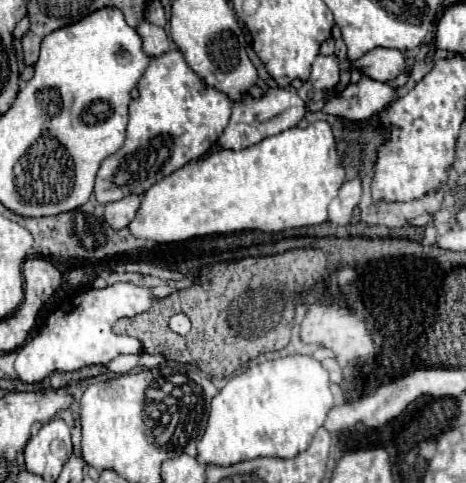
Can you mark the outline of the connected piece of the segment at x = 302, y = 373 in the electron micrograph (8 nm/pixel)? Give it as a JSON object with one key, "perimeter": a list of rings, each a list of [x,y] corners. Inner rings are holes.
{"perimeter":[[[294,354],[294,356],[284,356],[284,358],[266,360],[262,364],[254,364],[242,374],[232,376],[226,382],[226,386],[214,396],[206,432],[198,442],[198,460],[204,464],[230,466],[260,456],[294,458],[296,454],[304,452],[310,446],[316,430],[324,424],[324,418],[332,406],[334,406],[334,396],[330,390],[328,372],[312,356]]]}

